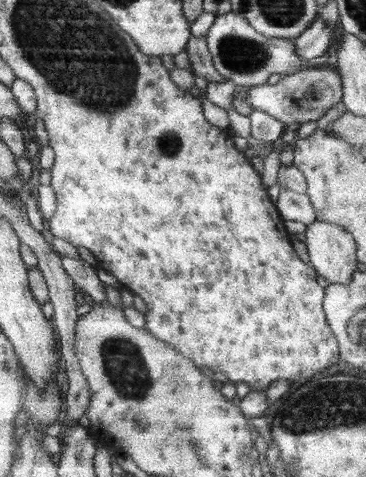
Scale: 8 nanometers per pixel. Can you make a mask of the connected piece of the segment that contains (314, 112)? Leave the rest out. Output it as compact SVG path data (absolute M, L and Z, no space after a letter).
M325 66L304 69L280 78L273 85L264 83L261 86L249 86L245 101L253 110L262 110L284 125L315 121L328 108L341 101L341 81L336 71L328 70Z

